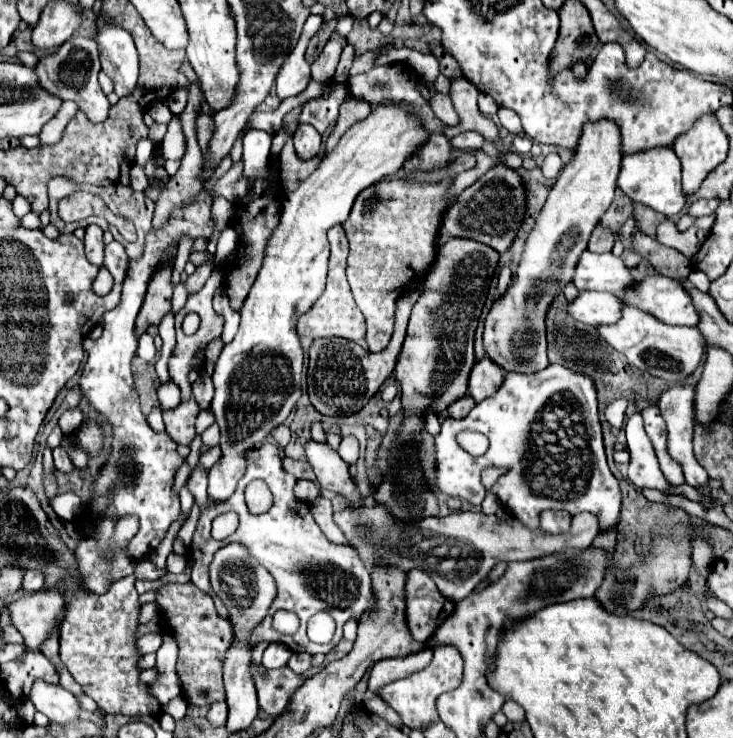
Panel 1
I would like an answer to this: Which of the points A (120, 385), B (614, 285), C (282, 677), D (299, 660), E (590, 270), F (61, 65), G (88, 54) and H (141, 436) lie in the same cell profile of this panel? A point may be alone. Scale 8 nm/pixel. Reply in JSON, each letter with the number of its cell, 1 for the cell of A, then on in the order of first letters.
{"A":1,"B":2,"C":3,"D":4,"E":2,"F":5,"G":5,"H":1}

